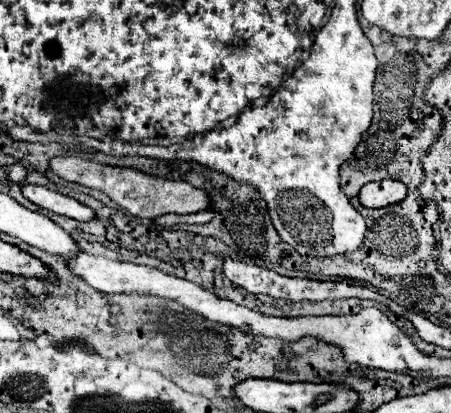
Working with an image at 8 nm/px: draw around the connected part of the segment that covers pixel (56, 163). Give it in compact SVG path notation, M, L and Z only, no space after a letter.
M56 156L50 160L50 168L54 174L58 174L60 178L64 178L68 182L78 182L82 186L96 188L96 190L108 194L120 208L124 208L126 212L130 212L132 216L138 216L138 218L150 218L152 220L152 218L158 218L158 216L170 214L170 212L192 214L192 212L206 210L210 206L208 194L200 188L194 188L188 182L166 180L166 178L150 176L150 174L144 174L144 172L132 170L132 168L108 166L108 164L84 160L78 156Z

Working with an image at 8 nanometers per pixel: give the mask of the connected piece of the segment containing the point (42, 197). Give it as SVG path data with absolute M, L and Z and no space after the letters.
M24 184L22 194L24 194L24 198L28 198L38 208L50 210L54 214L62 214L62 216L68 216L68 218L74 218L74 220L80 220L80 222L88 222L88 220L94 218L94 212L88 206L76 202L70 196L52 192L48 188L44 188L44 186Z

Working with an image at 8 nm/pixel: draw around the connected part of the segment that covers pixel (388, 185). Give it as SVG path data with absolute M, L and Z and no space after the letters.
M380 180L366 184L360 190L360 204L366 208L384 208L406 198L406 186L396 180Z

